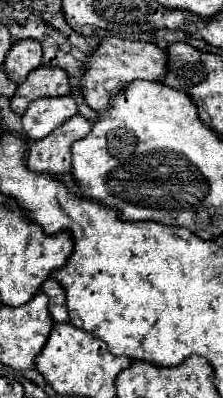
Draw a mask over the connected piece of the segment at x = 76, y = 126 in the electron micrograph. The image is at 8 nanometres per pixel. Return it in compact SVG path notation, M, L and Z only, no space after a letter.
M74 115L74 119L68 119L58 127L58 131L52 131L46 135L46 139L34 141L28 149L28 169L38 173L50 173L60 175L68 173L72 169L72 155L70 145L74 139L82 139L92 129L90 121L82 115Z

